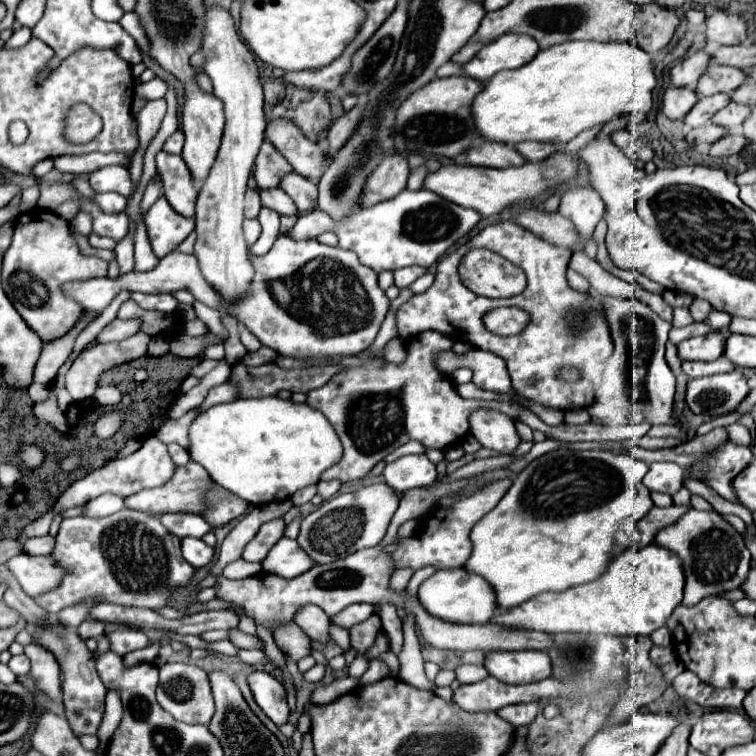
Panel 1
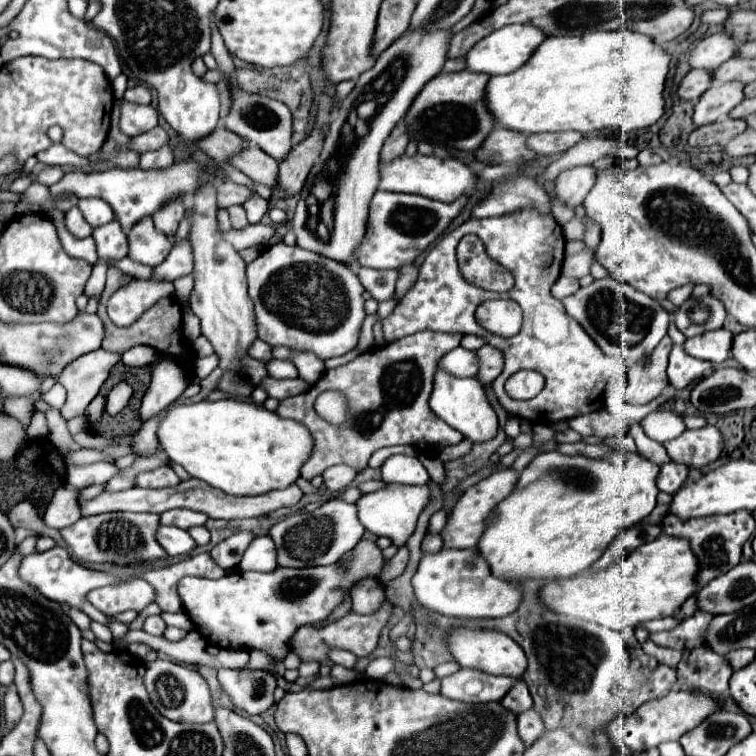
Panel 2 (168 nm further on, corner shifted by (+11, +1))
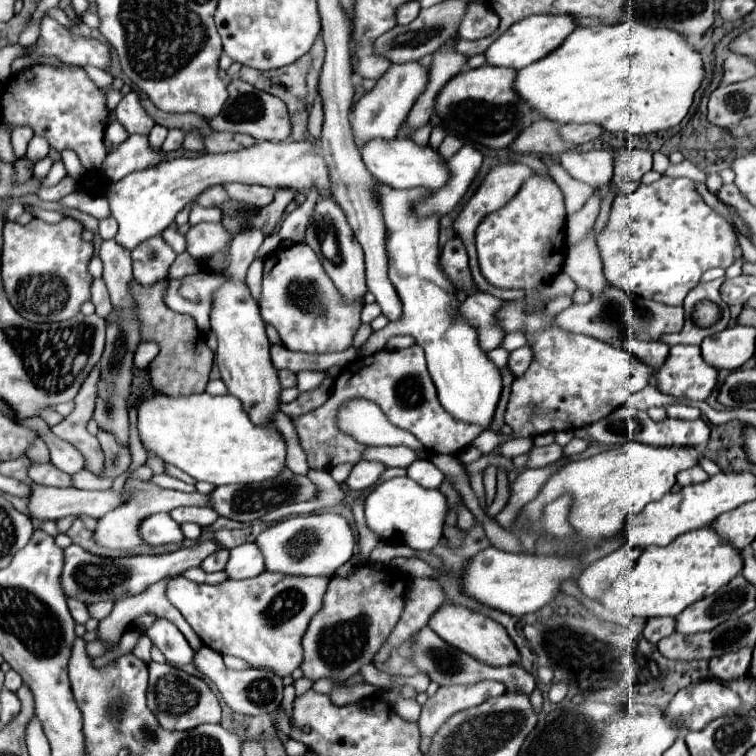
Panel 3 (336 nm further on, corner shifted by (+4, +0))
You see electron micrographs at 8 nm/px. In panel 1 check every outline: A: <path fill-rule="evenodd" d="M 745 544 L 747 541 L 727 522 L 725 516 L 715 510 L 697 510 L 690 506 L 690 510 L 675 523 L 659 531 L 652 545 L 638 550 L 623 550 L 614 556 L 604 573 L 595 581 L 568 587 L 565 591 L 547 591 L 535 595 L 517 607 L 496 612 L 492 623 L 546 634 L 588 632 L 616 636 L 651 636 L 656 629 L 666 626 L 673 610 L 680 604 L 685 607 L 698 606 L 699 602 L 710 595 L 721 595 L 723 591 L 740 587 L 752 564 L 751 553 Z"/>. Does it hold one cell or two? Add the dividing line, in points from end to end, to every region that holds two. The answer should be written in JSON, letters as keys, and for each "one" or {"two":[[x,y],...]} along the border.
{"A":{"two":[[653,542],[672,550],[681,560],[685,576],[682,603]]}}

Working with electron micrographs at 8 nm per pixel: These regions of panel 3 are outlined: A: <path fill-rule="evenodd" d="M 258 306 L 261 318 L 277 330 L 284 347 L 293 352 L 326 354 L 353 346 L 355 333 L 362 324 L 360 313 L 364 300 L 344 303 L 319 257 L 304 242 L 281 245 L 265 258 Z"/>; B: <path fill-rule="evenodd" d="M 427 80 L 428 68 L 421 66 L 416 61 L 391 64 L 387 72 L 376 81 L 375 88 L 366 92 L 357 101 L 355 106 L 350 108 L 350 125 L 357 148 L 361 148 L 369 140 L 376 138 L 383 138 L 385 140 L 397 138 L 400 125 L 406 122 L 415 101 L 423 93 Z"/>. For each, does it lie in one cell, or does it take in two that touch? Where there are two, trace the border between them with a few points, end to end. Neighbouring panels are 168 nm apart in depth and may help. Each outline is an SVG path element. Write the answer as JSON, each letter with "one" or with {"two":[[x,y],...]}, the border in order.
{"A":"one","B":"one"}

